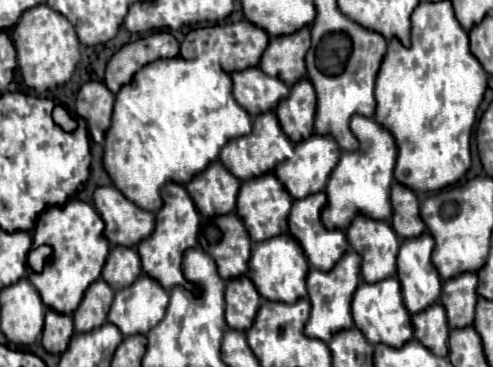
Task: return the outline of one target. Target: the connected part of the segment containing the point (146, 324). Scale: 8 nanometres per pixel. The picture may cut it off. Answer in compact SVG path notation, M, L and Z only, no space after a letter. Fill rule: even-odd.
M141 274L131 286L117 290L107 320L115 324L123 336L147 334L157 322L161 322L169 304L169 294L149 278Z

